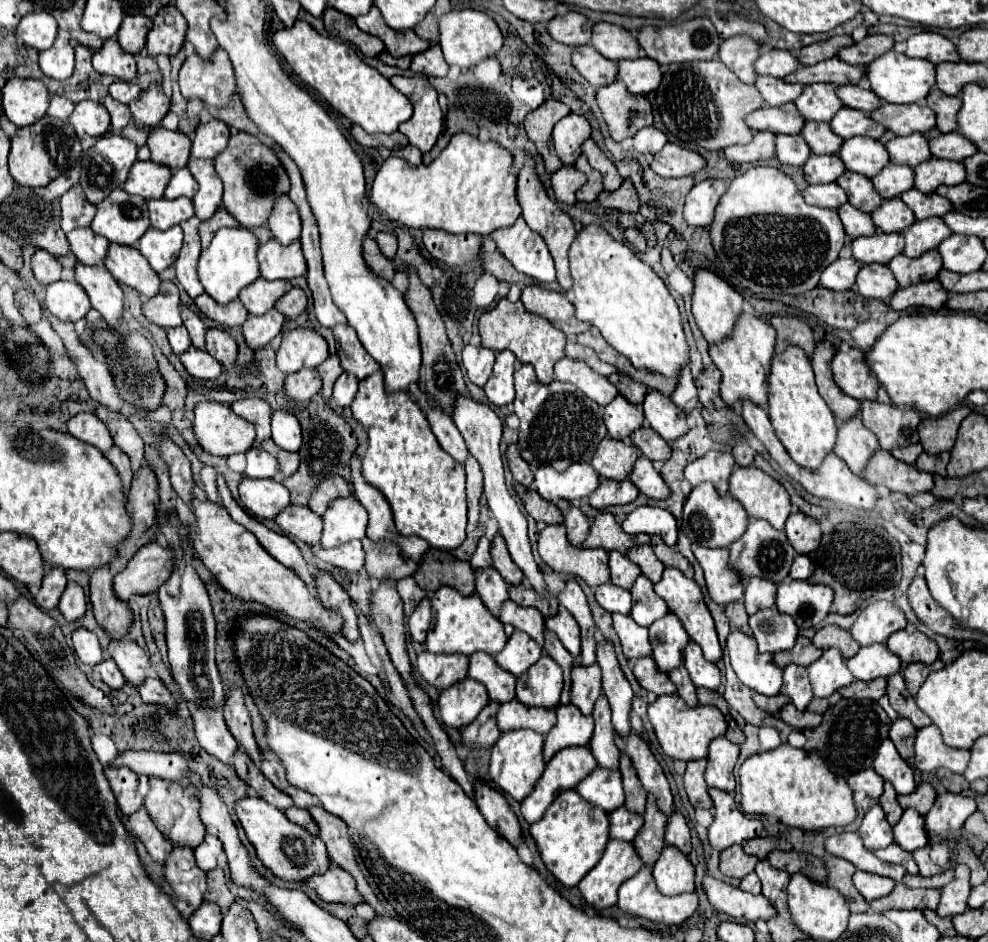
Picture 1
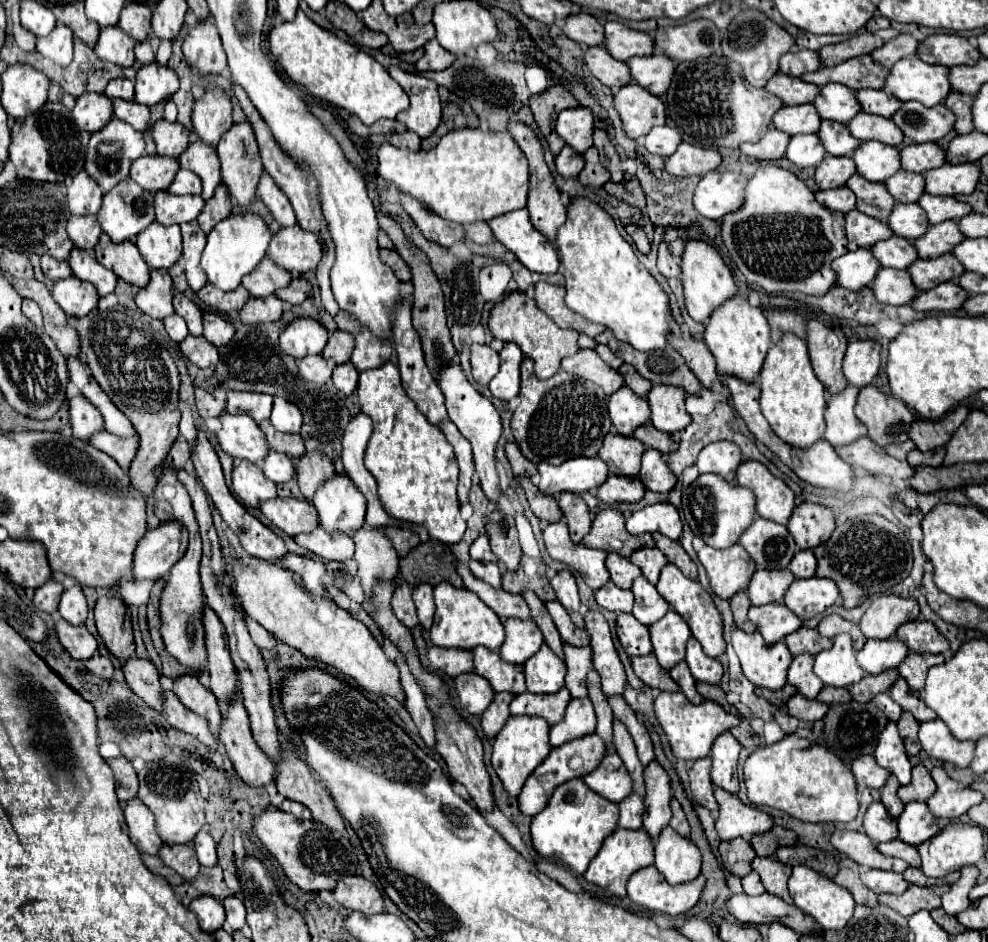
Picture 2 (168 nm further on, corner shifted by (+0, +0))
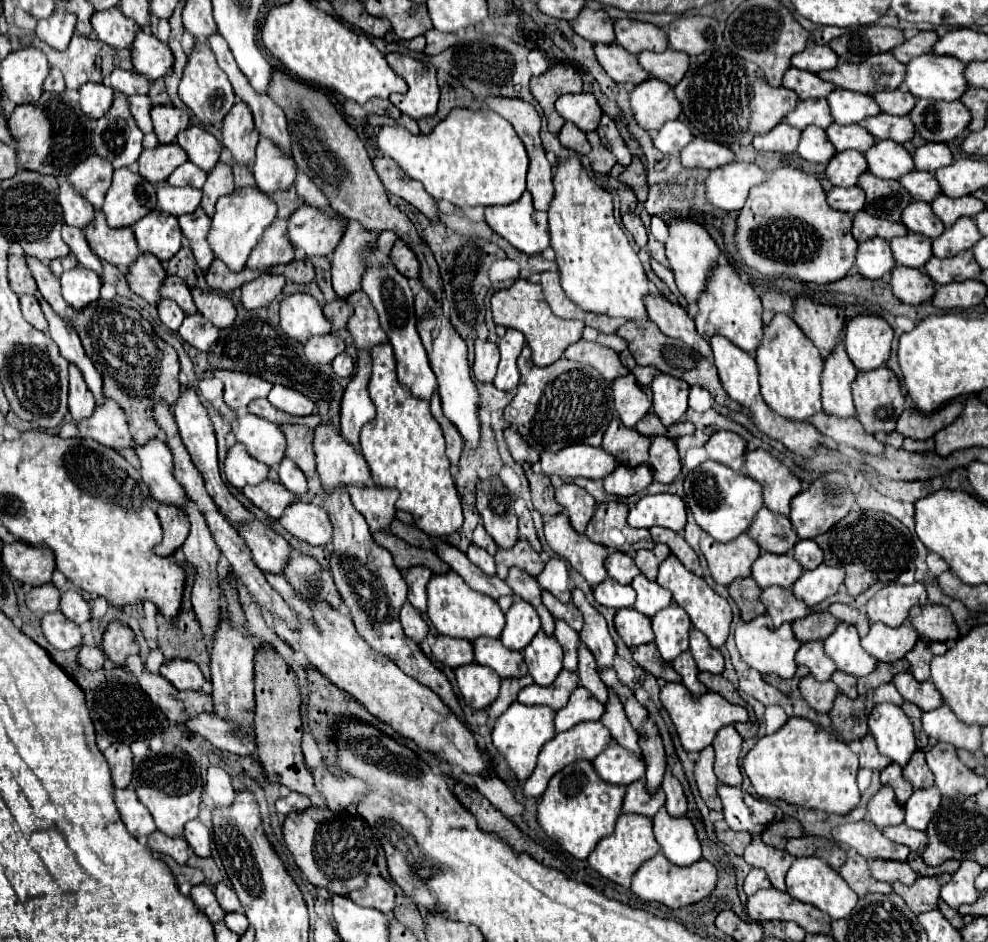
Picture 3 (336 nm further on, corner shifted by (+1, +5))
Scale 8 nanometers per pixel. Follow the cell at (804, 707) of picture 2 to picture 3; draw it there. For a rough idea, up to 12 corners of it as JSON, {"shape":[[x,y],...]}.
{"shape":[[811,673],[799,683],[801,697],[819,713],[833,707],[839,687]]}

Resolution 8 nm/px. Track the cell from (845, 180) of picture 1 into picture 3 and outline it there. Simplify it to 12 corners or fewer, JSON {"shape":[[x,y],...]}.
{"shape":[[863,173],[865,211],[901,221],[911,195],[899,181]]}

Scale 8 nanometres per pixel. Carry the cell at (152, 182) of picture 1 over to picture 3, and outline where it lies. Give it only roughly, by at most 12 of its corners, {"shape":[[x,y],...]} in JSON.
{"shape":[[179,143],[143,149],[139,175],[151,183],[187,161]]}

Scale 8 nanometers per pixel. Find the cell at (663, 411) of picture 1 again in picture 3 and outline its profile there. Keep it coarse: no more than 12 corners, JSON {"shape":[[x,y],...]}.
{"shape":[[667,373],[651,383],[653,411],[669,427],[687,411],[689,385]]}

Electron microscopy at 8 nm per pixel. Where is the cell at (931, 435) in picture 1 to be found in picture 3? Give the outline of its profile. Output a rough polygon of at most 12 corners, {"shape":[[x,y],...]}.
{"shape":[[947,403],[921,415],[907,407],[897,419],[897,431],[911,439],[929,439],[959,417],[963,405]]}

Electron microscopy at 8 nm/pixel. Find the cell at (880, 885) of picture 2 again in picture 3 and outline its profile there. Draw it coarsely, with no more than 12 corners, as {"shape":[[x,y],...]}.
{"shape":[[871,861],[879,881],[913,885],[917,873],[907,861]]}

